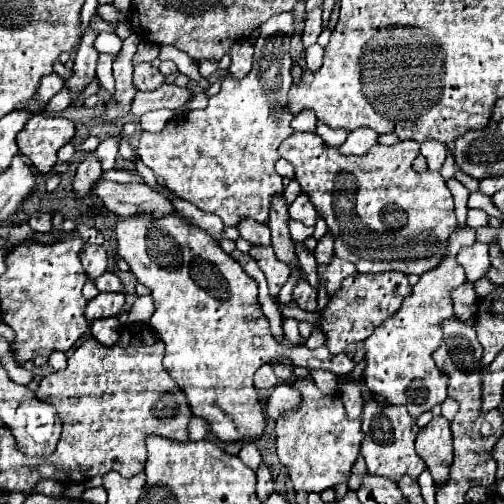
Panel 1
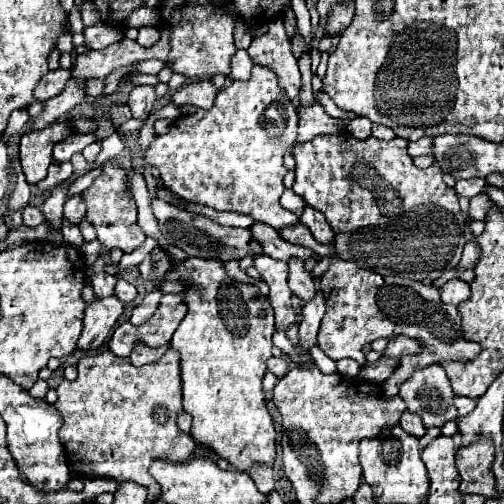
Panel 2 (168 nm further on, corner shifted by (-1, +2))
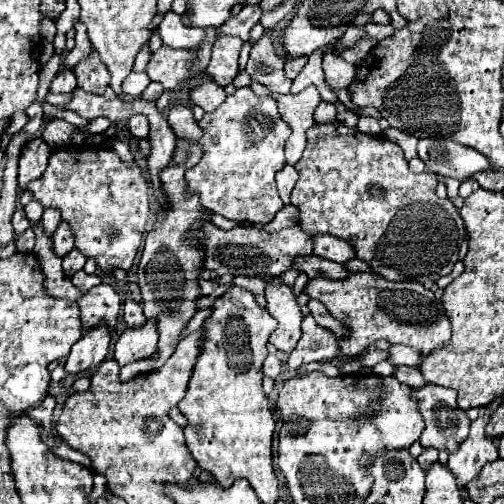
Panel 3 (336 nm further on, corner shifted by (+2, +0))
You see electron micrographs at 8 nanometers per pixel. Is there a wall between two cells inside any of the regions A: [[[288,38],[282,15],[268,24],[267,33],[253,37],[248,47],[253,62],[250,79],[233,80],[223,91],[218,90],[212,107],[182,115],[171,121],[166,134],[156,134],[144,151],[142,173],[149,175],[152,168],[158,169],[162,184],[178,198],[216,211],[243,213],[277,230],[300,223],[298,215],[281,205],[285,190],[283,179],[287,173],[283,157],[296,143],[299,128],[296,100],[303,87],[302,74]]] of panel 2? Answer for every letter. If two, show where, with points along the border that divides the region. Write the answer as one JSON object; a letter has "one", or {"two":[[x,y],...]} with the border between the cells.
{"A":{"two":[[253,64],[258,63],[270,67],[275,72],[278,83],[285,94],[295,103]]}}

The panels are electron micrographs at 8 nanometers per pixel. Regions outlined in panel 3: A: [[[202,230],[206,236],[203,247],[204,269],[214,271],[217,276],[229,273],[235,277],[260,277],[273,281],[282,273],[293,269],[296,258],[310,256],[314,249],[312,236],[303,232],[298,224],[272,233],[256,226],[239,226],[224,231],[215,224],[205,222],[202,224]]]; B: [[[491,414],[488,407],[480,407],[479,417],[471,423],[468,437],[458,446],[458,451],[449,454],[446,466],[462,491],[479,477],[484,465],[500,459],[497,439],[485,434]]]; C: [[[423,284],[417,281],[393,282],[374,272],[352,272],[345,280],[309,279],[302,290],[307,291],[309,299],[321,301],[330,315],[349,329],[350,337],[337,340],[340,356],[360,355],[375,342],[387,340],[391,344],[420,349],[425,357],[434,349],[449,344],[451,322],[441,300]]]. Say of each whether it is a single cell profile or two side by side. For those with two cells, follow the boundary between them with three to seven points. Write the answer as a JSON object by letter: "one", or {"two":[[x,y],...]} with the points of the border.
{"A":"one","B":"one","C":"one"}

